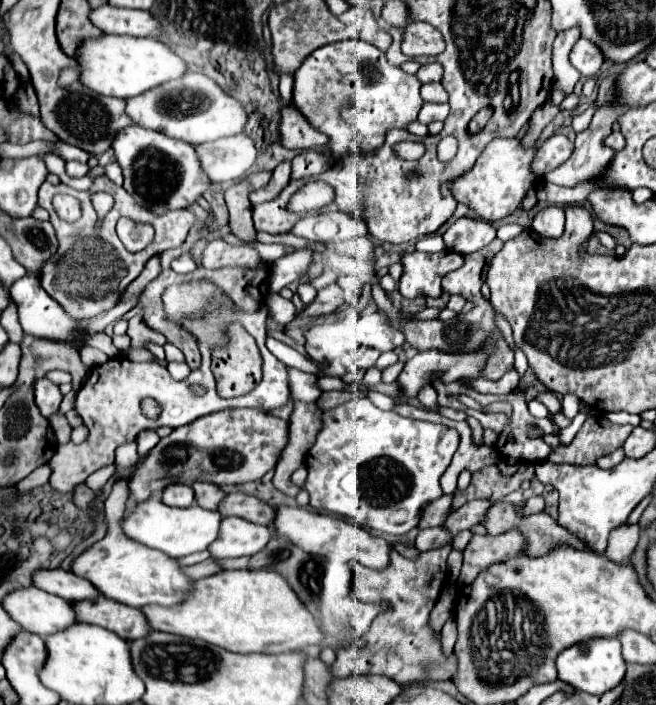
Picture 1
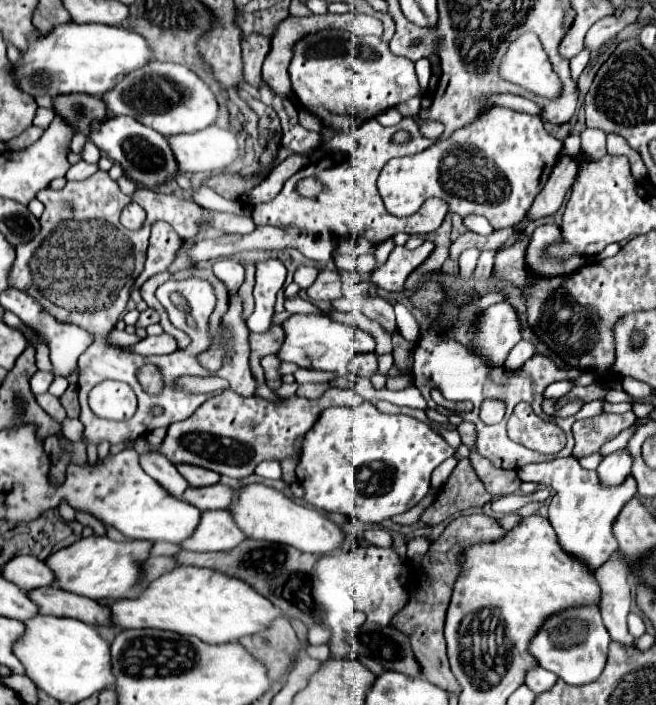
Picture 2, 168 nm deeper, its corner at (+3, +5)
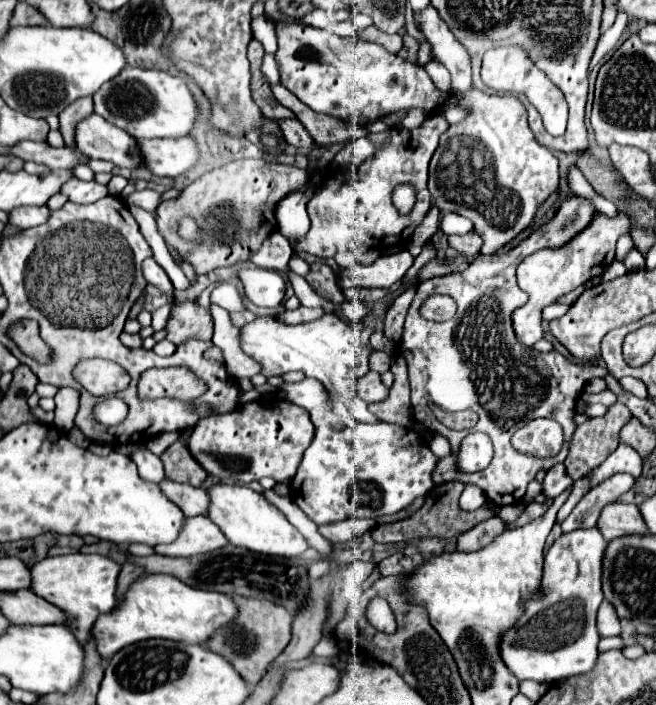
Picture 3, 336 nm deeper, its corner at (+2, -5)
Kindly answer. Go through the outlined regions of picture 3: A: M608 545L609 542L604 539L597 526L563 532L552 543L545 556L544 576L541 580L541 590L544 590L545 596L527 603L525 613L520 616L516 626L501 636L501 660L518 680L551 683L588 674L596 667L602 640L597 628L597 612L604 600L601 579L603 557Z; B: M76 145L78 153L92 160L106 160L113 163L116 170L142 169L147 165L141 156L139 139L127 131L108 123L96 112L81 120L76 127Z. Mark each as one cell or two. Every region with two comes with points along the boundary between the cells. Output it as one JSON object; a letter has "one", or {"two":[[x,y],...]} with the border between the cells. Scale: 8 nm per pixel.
{"A":"one","B":"one"}

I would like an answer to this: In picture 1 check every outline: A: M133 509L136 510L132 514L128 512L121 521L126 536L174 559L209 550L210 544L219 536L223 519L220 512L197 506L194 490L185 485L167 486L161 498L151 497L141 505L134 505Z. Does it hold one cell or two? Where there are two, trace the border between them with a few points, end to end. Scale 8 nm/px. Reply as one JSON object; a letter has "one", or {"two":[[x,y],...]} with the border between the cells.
{"A":{"two":[[160,498],[171,506],[189,507],[195,505]]}}

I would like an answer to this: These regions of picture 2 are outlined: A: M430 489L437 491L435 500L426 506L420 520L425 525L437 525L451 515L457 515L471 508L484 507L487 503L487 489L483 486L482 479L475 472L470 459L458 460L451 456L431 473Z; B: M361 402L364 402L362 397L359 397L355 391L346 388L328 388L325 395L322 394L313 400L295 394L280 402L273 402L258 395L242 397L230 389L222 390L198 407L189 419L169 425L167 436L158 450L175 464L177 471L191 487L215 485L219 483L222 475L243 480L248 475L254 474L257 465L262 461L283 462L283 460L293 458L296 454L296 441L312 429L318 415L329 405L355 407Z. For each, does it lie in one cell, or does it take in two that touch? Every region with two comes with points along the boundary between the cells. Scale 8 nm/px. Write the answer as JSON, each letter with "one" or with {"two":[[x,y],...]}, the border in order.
{"A":{"two":[[459,460],[448,476],[438,491]]},"B":{"two":[[175,464],[178,462],[195,464],[214,470],[220,475]]}}

